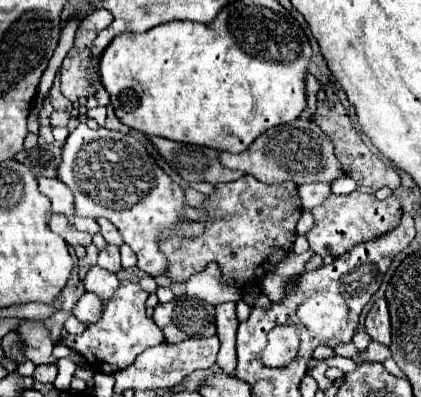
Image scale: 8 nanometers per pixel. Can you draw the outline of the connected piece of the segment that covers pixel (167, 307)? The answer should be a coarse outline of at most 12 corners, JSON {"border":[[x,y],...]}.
{"border":[[193,296],[157,304],[167,342],[207,338],[215,308]]}

